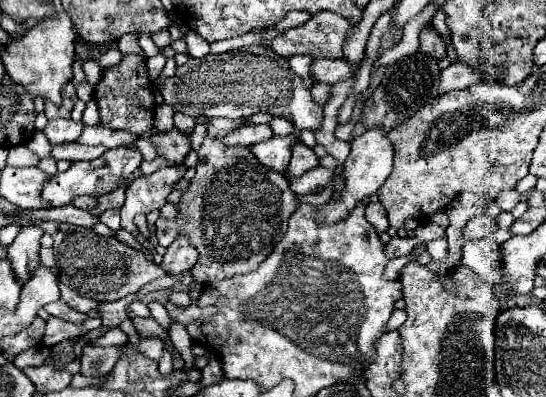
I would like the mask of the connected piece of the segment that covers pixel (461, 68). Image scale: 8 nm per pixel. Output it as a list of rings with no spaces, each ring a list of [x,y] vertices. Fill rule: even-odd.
[[[455,62],[441,71],[439,77],[439,93],[449,93],[453,90],[467,89],[469,85],[479,81],[479,73],[475,73],[471,67],[466,64]]]

